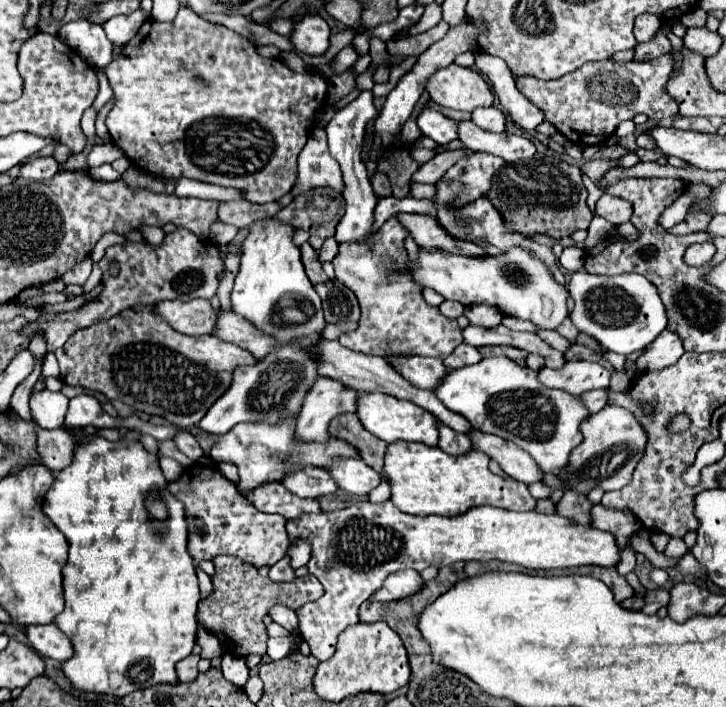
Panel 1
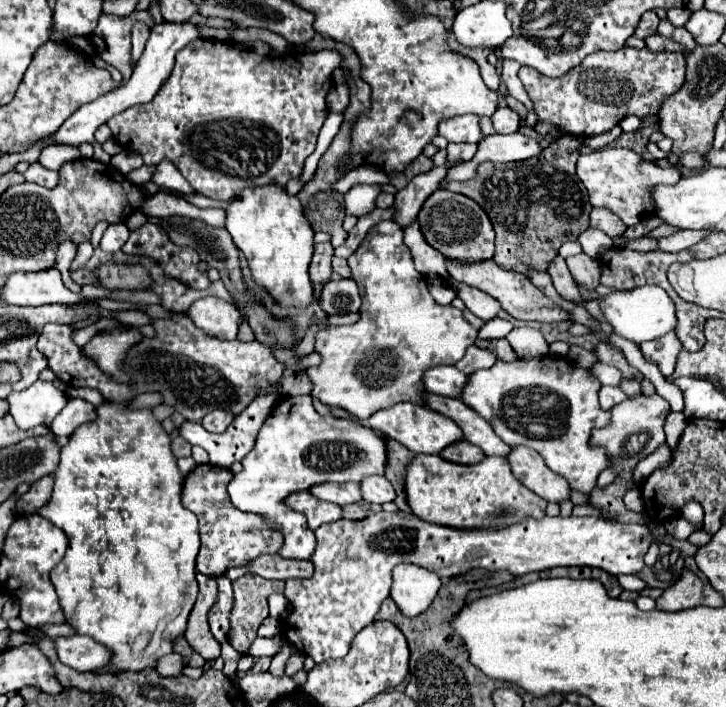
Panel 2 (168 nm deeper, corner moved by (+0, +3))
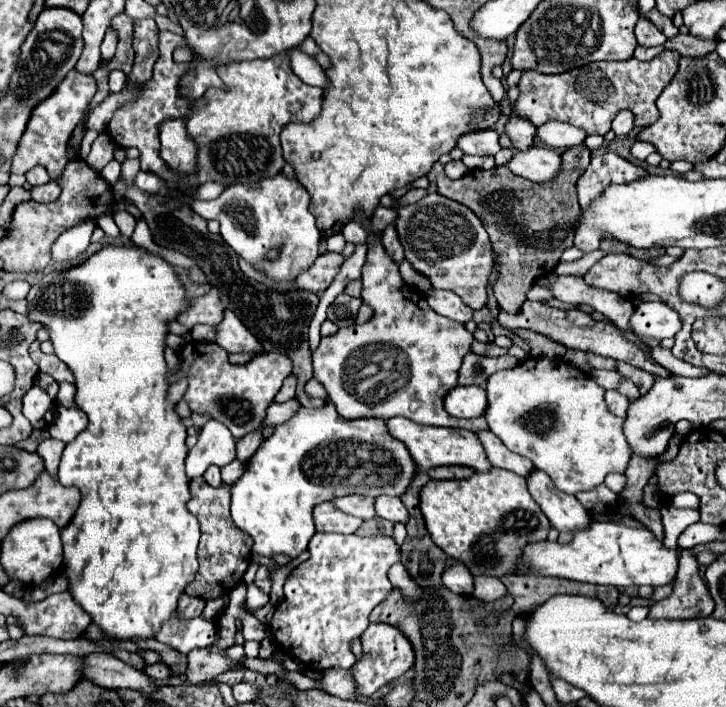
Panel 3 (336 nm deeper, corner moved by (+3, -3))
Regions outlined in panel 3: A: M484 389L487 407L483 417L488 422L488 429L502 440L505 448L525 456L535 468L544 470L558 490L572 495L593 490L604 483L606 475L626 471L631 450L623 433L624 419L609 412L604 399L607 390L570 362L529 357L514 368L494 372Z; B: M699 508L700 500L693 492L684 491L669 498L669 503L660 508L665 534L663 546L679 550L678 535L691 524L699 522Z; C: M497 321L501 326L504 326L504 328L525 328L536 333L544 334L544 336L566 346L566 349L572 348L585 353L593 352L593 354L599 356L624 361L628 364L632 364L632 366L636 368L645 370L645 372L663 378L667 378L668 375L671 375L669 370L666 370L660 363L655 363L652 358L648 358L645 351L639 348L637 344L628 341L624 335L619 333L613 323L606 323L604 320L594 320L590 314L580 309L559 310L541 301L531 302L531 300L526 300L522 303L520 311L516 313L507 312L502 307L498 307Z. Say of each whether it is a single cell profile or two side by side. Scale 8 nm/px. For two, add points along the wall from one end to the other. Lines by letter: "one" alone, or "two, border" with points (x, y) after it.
A: one
B: two, border (669, 503), (675, 507), (698, 510)
C: one

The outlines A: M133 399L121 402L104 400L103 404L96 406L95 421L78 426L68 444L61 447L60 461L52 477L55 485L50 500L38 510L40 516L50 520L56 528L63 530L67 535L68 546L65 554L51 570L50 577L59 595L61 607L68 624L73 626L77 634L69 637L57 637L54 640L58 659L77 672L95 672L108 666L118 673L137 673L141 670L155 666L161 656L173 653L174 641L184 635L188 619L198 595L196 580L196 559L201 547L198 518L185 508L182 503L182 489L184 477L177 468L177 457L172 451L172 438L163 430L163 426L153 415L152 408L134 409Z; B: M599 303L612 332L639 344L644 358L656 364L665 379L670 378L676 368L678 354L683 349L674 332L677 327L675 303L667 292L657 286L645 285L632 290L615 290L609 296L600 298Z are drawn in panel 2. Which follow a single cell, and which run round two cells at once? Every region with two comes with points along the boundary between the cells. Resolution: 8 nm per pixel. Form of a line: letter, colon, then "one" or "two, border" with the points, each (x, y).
A: two, border (77, 634), (90, 635), (96, 641), (102, 642), (111, 651), (110, 665)
B: two, border (673, 331), (671, 330), (659, 337), (646, 340), (640, 345)

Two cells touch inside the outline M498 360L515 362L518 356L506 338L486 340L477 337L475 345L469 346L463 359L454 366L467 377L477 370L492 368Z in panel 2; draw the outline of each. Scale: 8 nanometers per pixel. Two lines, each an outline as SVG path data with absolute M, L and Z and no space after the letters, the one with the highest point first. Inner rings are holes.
M477 337L475 345L477 345L478 348L487 349L493 352L498 360L502 362L515 362L515 360L518 359L515 350L513 350L513 347L506 338L486 340Z
M471 345L465 351L463 359L459 360L454 366L467 377L477 372L477 370L492 368L497 362L497 356L487 349L478 348Z

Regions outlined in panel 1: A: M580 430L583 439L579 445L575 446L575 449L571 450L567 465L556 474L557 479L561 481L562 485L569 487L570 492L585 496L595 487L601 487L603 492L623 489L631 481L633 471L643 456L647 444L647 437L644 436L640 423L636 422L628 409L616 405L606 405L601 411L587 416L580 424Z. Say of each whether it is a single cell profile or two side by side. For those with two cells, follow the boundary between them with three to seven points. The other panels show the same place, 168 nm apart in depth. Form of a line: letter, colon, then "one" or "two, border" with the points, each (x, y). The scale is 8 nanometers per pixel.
A: one

